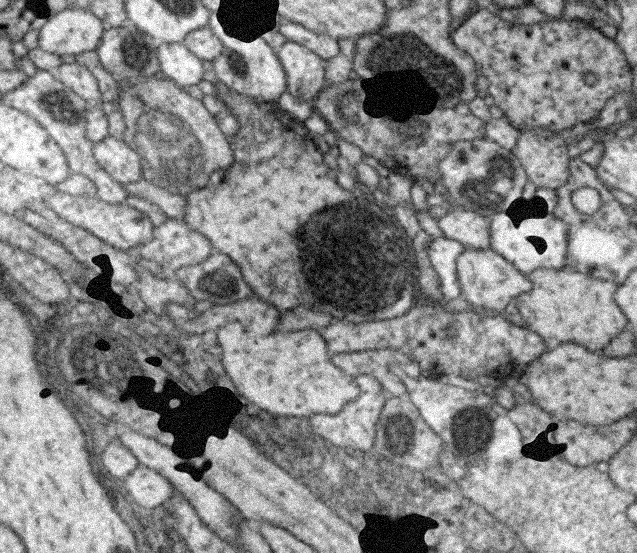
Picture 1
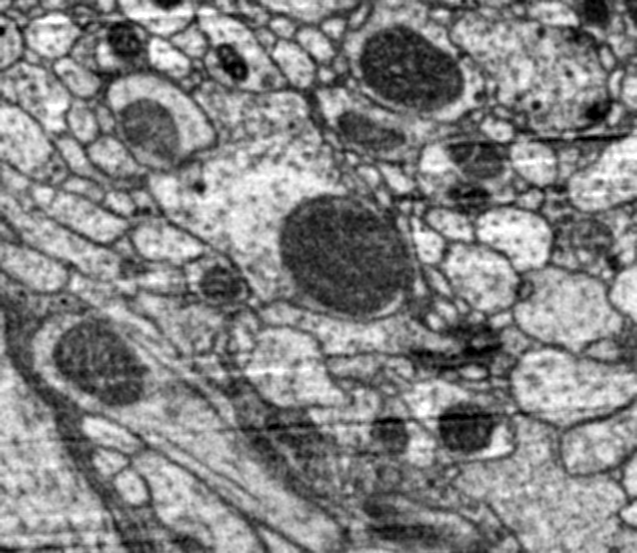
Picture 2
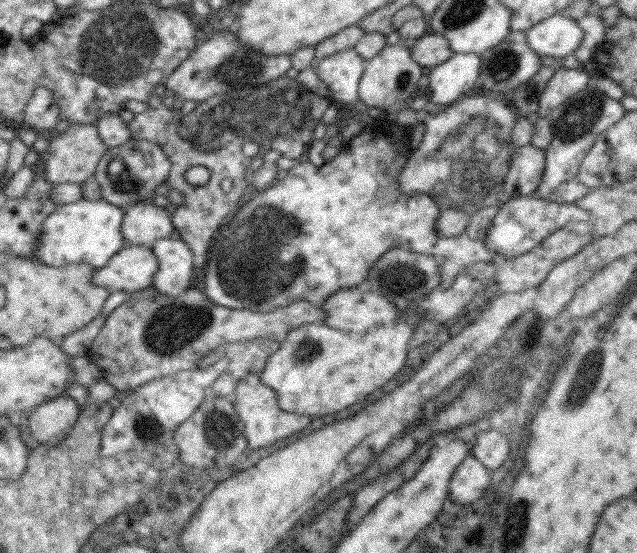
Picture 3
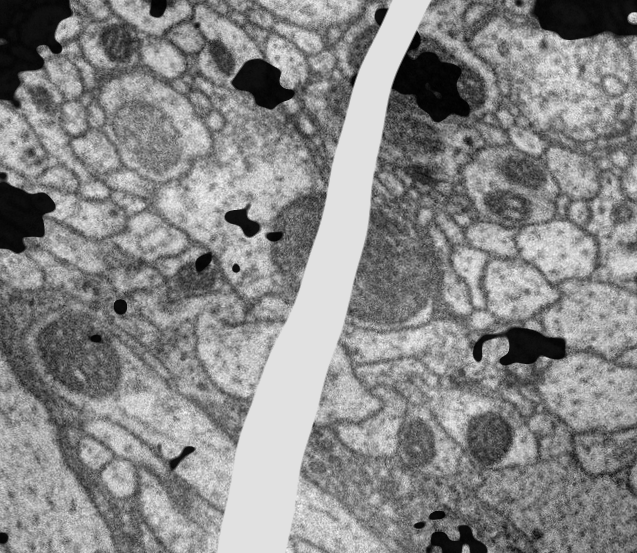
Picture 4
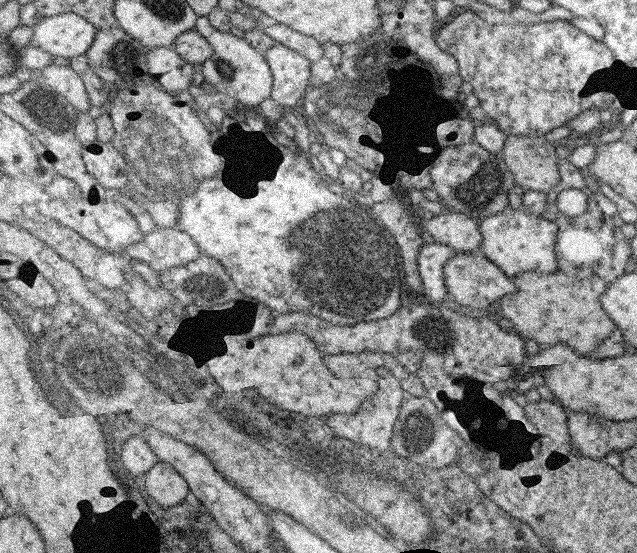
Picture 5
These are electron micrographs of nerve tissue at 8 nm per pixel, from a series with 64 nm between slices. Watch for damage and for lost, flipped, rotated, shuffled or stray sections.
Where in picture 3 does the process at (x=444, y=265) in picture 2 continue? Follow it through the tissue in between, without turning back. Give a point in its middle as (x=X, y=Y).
(x=130, y=270)

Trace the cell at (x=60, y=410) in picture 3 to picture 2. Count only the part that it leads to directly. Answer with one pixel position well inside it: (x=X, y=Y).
(x=600, y=446)

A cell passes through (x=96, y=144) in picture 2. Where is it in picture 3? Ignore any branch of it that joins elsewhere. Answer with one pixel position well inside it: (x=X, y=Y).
(x=526, y=165)

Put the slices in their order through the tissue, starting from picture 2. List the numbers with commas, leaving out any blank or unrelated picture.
2, 4, 1, 5, 3

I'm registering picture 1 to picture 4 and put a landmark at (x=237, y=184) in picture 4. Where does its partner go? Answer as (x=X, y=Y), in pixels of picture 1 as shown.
(x=252, y=190)

